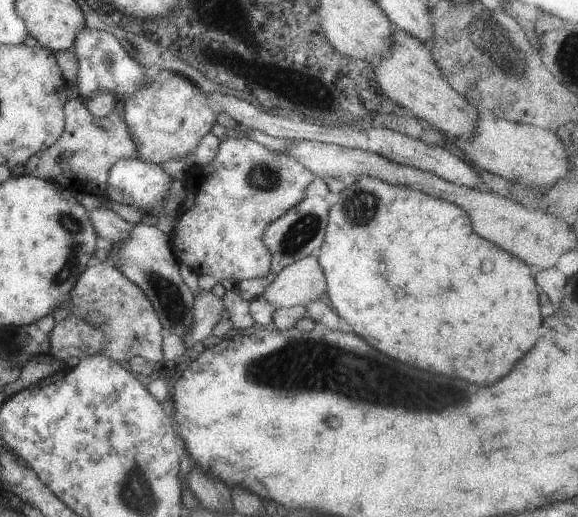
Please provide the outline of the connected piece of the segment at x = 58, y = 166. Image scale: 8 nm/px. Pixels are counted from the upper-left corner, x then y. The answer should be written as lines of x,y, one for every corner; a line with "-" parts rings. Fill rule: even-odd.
72,94
63,105
63,132
50,147
35,152
23,166
22,175
53,180
71,188
72,193
103,195
107,186
107,172
119,158
138,156
135,145
127,132
127,125
118,109
107,116
94,117
84,105
84,100

